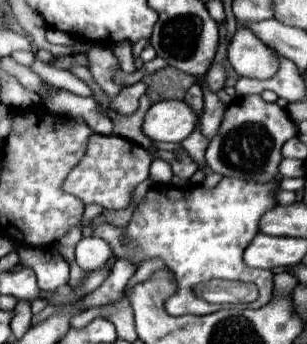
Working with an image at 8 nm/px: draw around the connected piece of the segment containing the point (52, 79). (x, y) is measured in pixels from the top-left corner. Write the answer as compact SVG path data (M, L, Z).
M35 58L35 62L29 66L29 70L33 70L37 76L41 76L45 82L49 82L55 88L65 88L65 90L71 90L83 97L94 97L91 88L83 80L75 78L71 72L51 68L51 64L41 62L39 58Z

